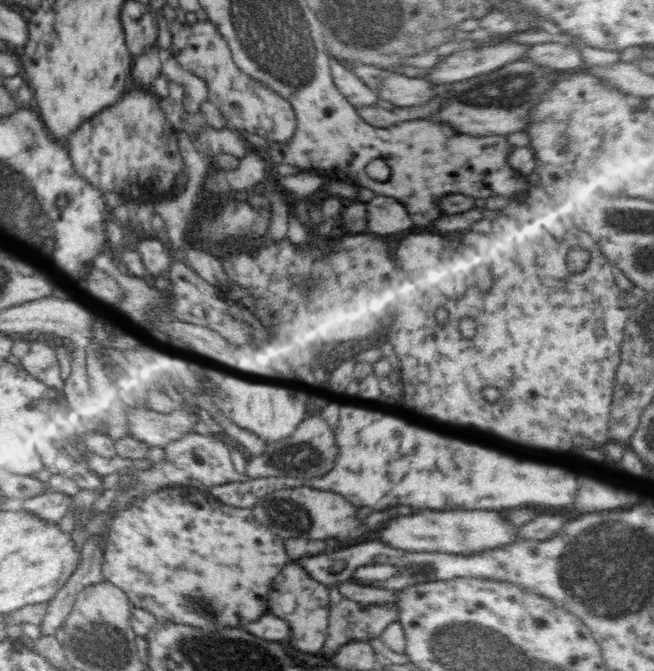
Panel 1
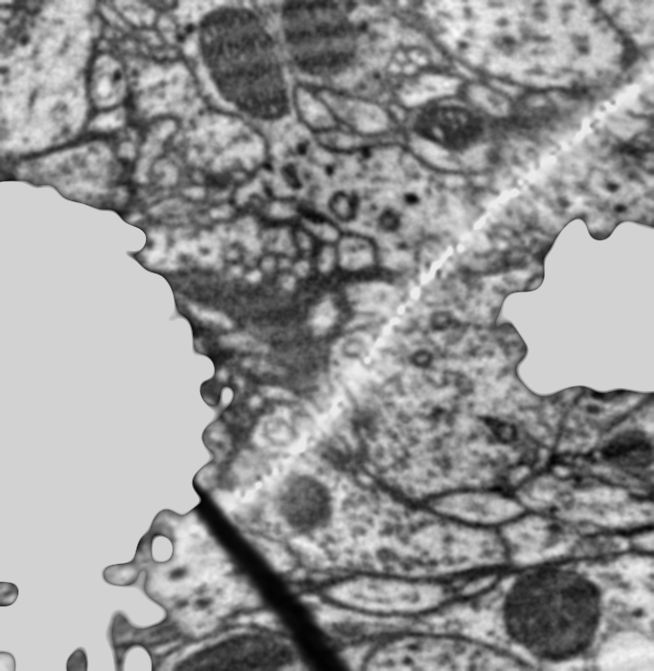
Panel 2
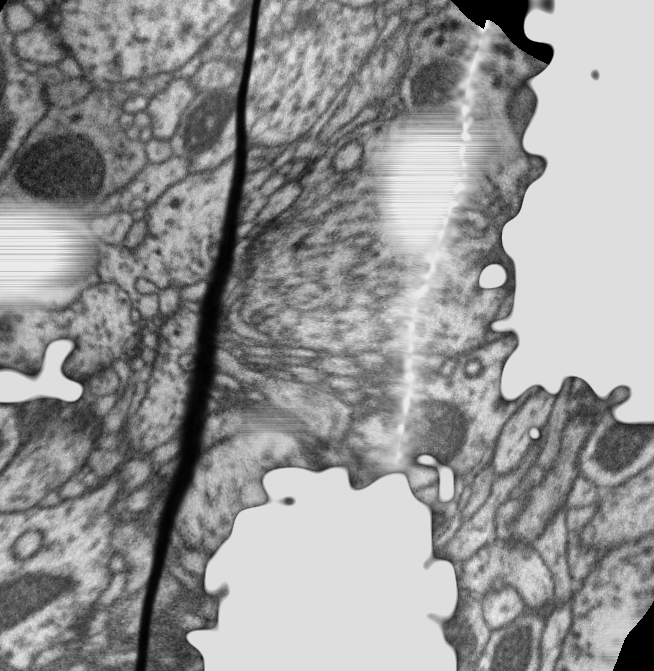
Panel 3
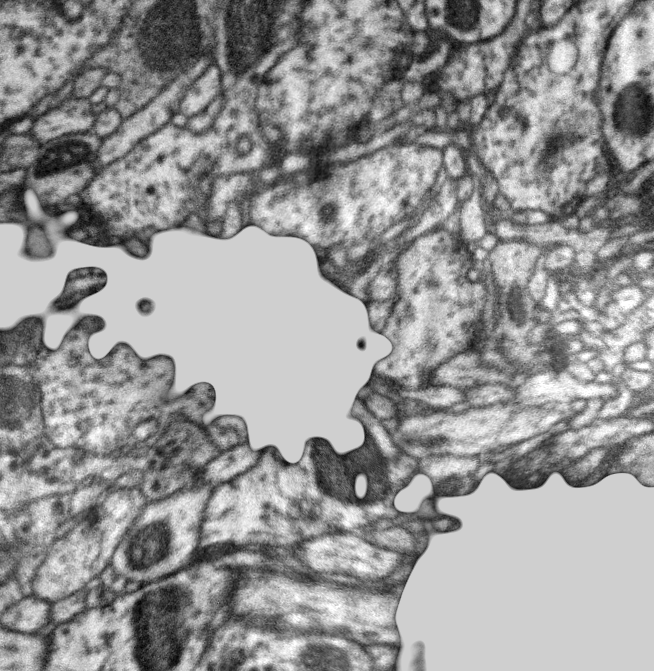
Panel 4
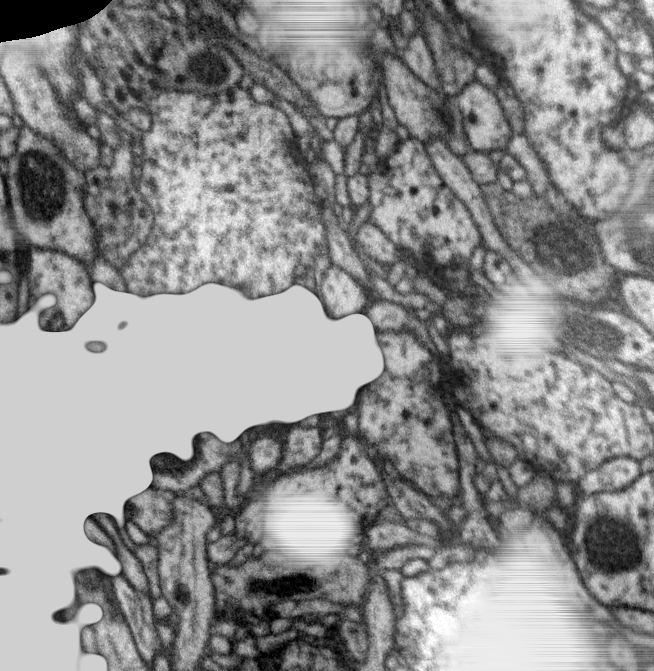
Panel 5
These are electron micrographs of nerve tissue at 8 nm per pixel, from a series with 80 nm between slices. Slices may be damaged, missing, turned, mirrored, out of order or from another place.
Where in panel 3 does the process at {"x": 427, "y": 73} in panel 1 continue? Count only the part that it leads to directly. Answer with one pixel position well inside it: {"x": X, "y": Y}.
{"x": 164, "y": 111}

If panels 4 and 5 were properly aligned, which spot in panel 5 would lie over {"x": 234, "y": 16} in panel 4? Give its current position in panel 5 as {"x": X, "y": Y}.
{"x": 578, "y": 314}

